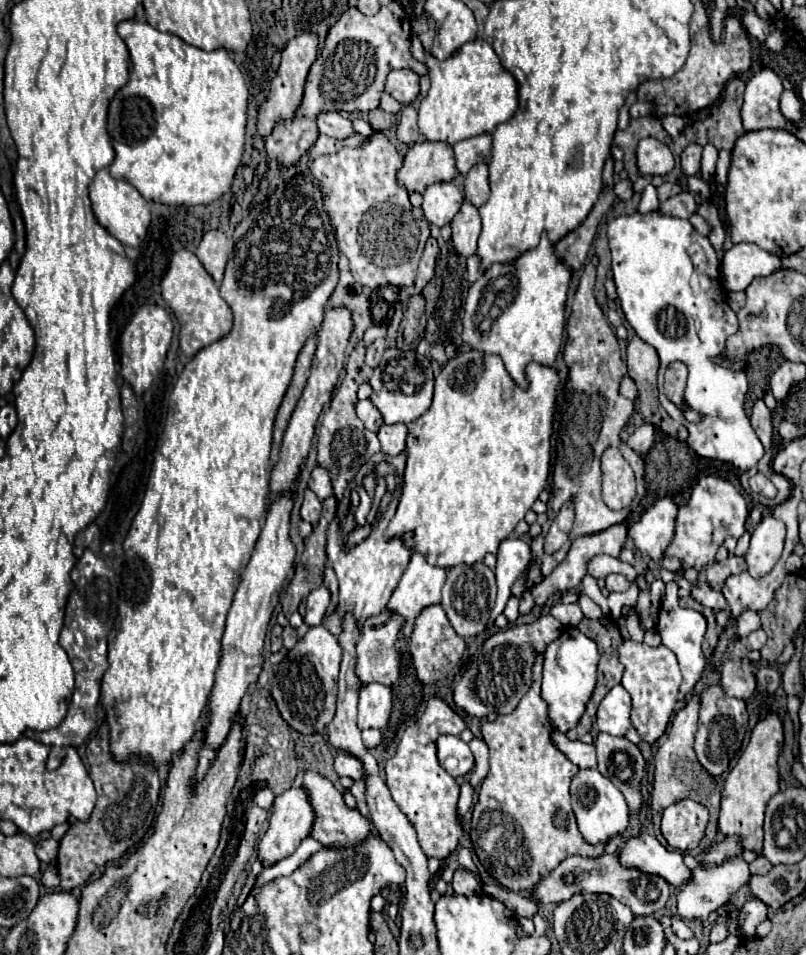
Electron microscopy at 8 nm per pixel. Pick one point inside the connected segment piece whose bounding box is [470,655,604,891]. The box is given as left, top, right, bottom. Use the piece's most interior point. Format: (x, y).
(521, 826)

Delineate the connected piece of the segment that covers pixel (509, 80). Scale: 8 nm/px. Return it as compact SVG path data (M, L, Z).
M412 37L412 55L428 67L432 81L428 95L420 101L418 107L418 125L426 141L454 145L468 137L492 133L500 123L510 121L518 109L516 79L502 67L496 51L484 39L468 41L448 59L438 61L424 49L420 39Z

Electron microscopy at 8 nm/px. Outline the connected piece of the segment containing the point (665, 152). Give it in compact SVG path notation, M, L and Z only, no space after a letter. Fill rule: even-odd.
M654 137L638 143L638 169L644 175L668 175L674 169L674 157L668 145Z

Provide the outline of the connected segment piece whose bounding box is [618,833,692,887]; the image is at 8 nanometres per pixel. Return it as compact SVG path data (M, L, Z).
M638 835L626 841L618 861L626 869L658 875L674 887L682 887L692 879L692 871L684 863L680 851L668 851L654 835Z

